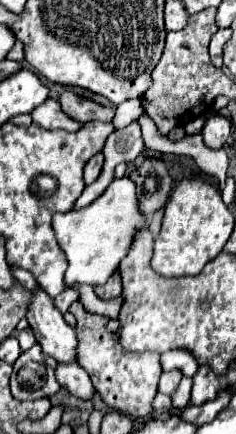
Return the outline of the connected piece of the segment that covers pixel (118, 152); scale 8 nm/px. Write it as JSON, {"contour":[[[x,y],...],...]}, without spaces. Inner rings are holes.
{"contour":[[[131,122],[129,126],[115,130],[105,146],[103,146],[103,154],[105,154],[105,166],[103,172],[99,176],[99,180],[91,186],[85,186],[83,194],[75,200],[73,210],[79,210],[83,206],[89,206],[95,198],[99,198],[107,186],[113,182],[113,170],[117,164],[121,162],[131,162],[135,160],[143,150],[143,138],[141,138],[141,128],[137,122]]]}

